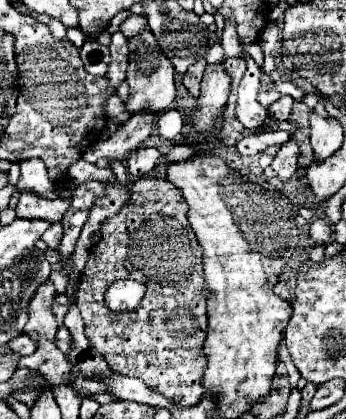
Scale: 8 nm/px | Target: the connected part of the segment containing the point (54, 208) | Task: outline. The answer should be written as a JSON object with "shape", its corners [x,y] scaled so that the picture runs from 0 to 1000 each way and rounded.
{"shape":[[[64,458],[52,473],[46,492],[46,516],[52,520],[81,520],[81,525],[133,525],[133,530],[173,530],[185,506],[202,496],[202,473],[162,473],[162,477],[133,477],[116,473],[92,458]]]}

